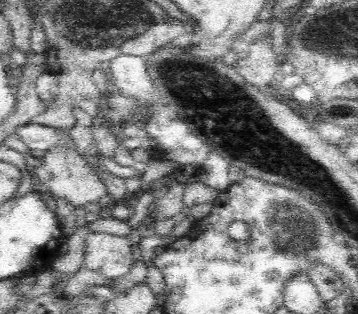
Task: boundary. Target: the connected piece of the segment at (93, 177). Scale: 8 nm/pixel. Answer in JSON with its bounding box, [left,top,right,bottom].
[32,147,107,210]

